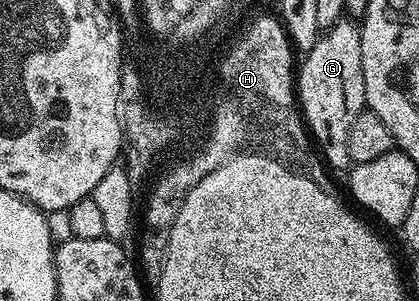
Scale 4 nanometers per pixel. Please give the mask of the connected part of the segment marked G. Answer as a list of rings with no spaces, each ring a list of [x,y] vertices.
[[[342,18],[337,21],[335,27],[326,29],[312,50],[304,55],[304,60],[300,70],[298,67],[295,78],[295,92],[297,102],[304,117],[306,126],[320,148],[323,160],[330,169],[348,171],[352,165],[352,160],[348,152],[348,140],[353,126],[359,115],[366,109],[366,86],[364,85],[364,75],[362,66],[362,40],[360,27],[349,18]]]

